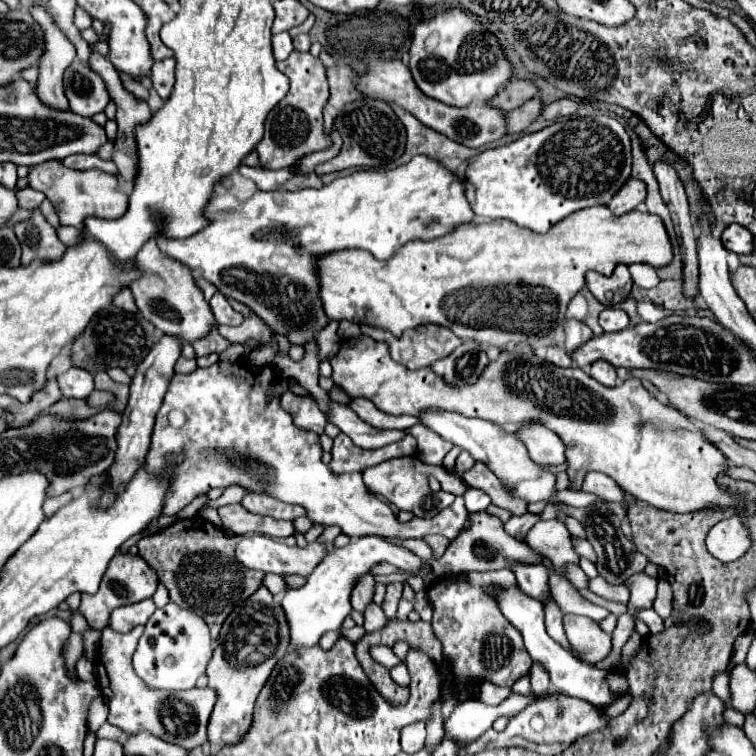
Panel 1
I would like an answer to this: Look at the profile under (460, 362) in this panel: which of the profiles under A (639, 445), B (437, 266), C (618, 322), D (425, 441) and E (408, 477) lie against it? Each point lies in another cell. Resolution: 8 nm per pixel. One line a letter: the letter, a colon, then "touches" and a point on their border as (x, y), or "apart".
A: touches (462, 385)
B: touches (476, 343)
C: apart
D: apart
E: apart

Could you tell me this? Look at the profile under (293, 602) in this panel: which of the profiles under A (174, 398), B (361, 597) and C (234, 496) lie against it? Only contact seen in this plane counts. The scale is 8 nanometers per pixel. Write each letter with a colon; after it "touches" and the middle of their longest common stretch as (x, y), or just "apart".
A: touches (368, 535)
B: touches (353, 586)
C: apart

